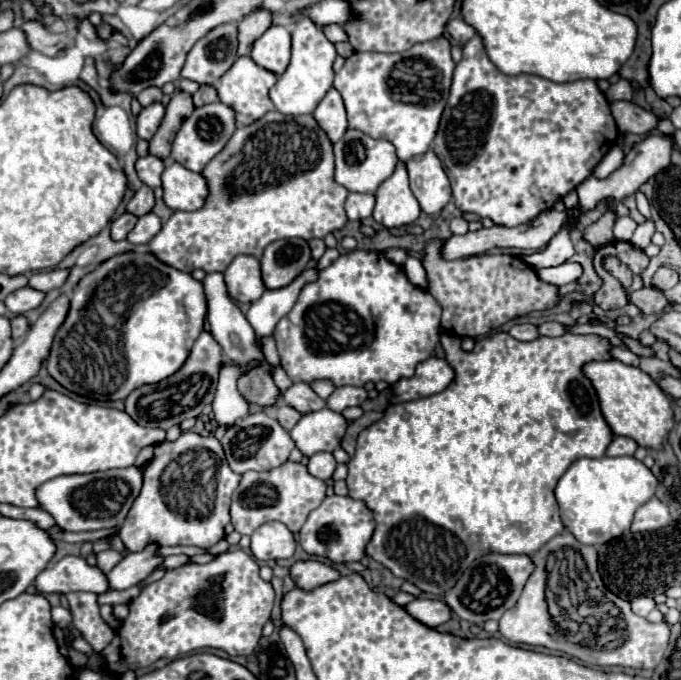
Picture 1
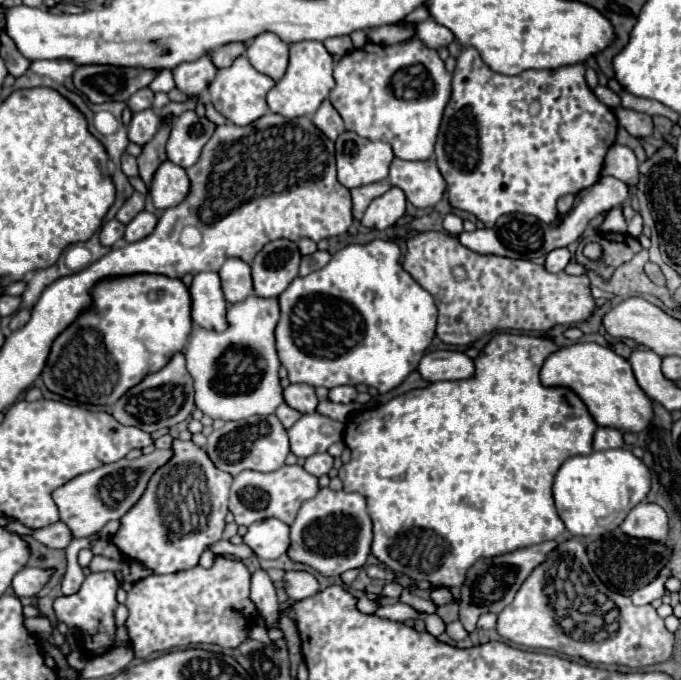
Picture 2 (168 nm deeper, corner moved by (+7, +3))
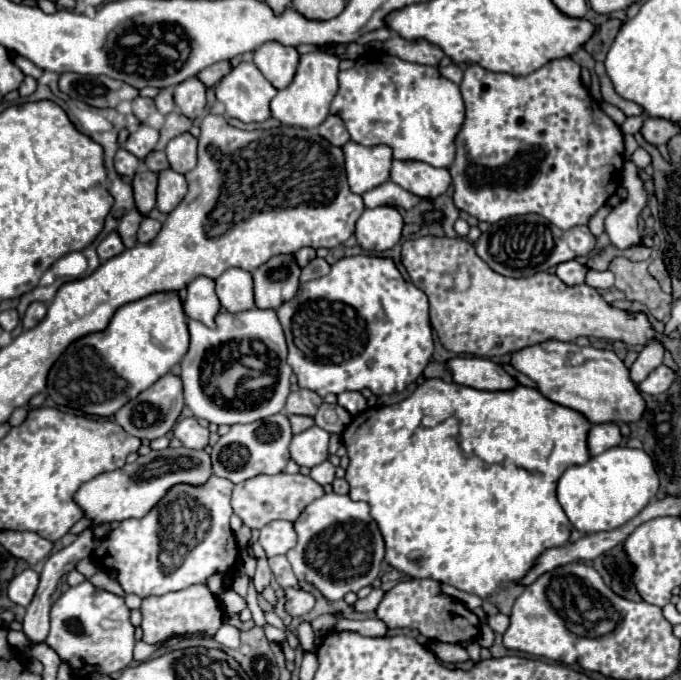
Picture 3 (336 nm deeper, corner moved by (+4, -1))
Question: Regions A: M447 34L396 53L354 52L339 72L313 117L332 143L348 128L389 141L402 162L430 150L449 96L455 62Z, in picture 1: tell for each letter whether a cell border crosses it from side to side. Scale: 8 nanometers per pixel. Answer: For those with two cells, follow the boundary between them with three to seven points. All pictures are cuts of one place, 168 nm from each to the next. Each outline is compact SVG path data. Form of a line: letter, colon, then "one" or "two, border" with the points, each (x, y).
A: two, border (332, 87), (342, 98), (348, 127)

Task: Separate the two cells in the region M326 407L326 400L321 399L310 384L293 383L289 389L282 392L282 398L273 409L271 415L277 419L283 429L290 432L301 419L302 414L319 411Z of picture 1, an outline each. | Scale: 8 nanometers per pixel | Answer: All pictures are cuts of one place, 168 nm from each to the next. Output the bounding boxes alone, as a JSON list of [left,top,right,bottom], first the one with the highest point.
[[282,383,326,414],[270,399,302,432]]

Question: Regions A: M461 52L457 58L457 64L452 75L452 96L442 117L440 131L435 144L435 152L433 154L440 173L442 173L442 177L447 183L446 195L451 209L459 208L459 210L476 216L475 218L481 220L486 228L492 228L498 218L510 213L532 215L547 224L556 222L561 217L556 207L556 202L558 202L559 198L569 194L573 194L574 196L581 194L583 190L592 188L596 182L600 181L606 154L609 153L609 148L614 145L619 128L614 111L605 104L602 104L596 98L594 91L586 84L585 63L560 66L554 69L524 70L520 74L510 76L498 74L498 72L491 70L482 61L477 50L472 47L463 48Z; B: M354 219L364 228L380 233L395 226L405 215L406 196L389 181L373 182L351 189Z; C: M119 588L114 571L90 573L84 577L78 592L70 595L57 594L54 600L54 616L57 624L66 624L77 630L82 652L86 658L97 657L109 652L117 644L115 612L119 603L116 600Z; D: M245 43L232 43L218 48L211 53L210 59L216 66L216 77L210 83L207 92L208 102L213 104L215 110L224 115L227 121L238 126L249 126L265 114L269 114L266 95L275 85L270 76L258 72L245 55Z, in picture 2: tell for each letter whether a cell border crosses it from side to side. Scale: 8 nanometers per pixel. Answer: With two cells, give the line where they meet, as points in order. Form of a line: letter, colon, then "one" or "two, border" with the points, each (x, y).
A: one
B: two, border (392, 188), (378, 195), (363, 210), (359, 219)
C: one
D: two, border (244, 55), (239, 55), (229, 65), (217, 69)

